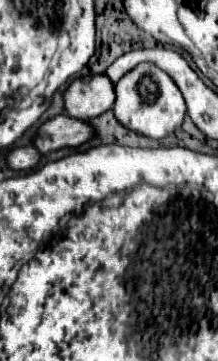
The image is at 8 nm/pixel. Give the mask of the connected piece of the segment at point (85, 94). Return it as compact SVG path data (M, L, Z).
M84 76L74 80L62 94L64 112L78 120L90 120L110 110L114 86L106 76Z

